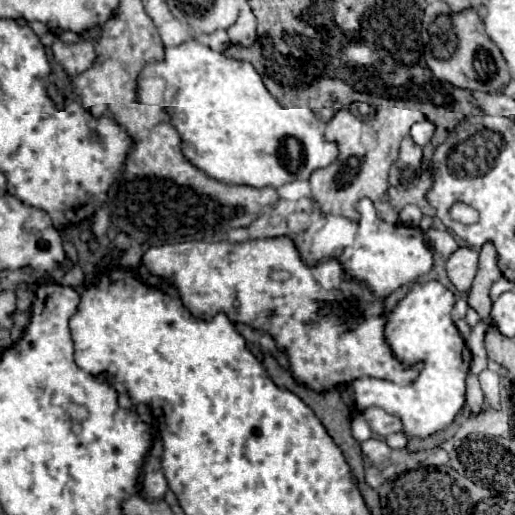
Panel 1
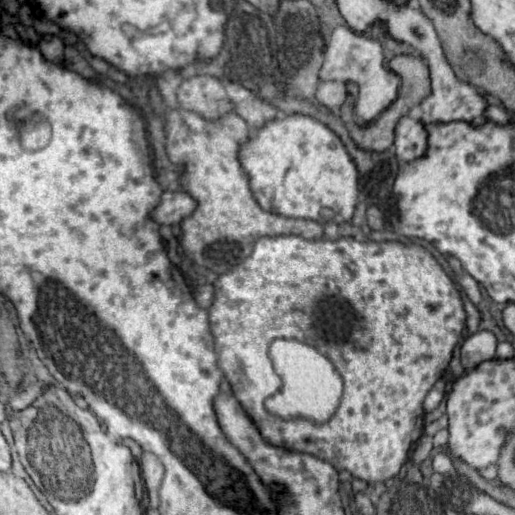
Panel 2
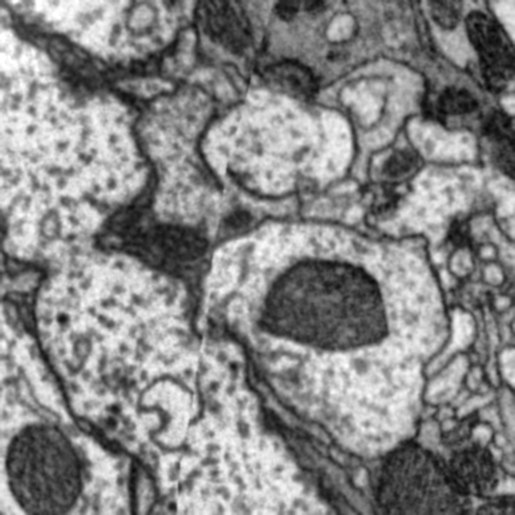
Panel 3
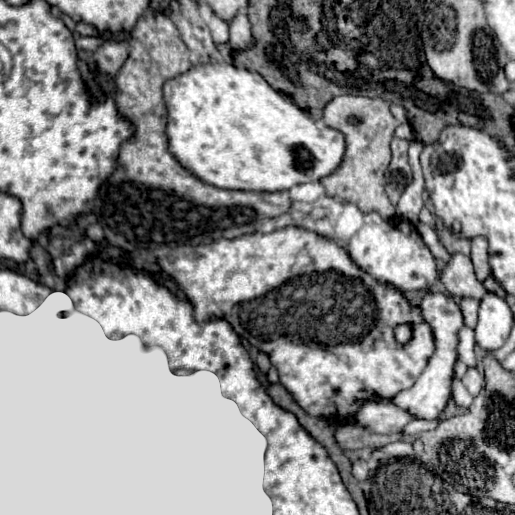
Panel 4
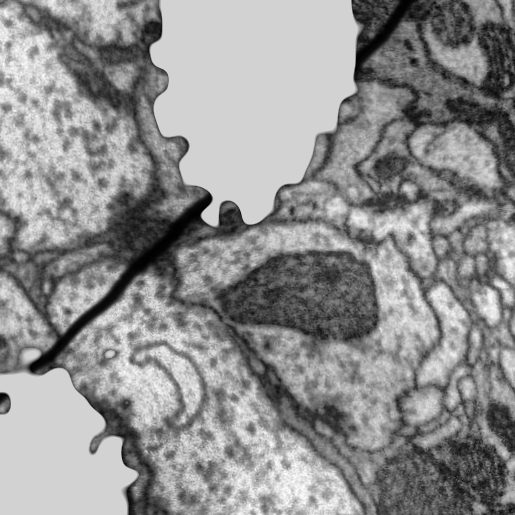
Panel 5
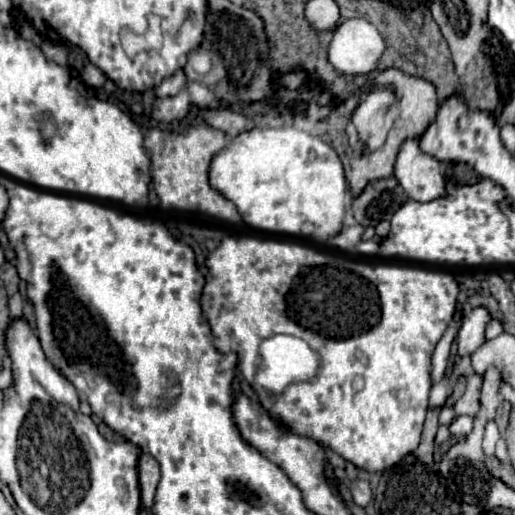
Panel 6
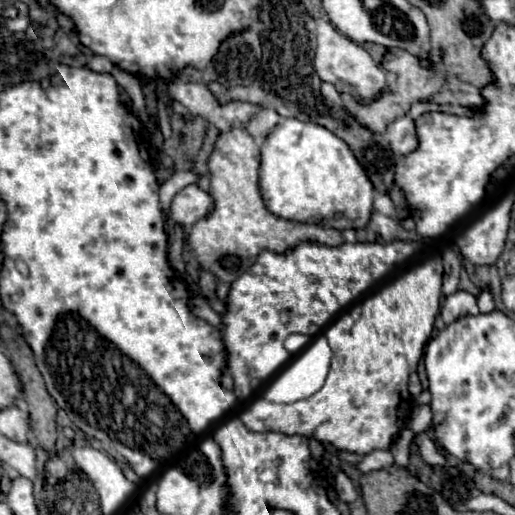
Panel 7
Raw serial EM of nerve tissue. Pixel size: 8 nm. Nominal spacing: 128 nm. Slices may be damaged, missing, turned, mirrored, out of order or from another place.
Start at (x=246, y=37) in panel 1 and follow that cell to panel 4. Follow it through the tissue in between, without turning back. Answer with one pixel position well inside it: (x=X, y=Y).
(x=241, y=30)

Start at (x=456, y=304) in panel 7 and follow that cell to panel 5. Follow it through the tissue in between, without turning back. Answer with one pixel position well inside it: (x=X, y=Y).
(x=419, y=407)

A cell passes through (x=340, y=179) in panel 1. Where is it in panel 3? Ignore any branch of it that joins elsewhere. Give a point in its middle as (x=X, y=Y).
(x=408, y=89)

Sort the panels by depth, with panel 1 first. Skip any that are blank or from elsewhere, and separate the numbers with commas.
1, 4, 5, 3, 6, 2, 7

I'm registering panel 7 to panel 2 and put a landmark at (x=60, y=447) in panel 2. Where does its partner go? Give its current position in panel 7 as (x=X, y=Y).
(x=75, y=493)

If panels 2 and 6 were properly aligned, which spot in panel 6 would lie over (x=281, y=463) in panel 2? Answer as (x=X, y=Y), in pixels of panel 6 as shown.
(x=275, y=452)

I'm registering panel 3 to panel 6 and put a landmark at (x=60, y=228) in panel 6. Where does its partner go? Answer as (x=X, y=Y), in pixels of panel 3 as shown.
(x=52, y=252)

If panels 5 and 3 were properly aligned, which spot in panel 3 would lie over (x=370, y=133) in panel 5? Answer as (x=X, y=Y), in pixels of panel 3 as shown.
(x=385, y=135)

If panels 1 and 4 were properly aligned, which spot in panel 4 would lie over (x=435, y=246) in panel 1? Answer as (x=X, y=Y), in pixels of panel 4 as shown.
(x=425, y=249)

